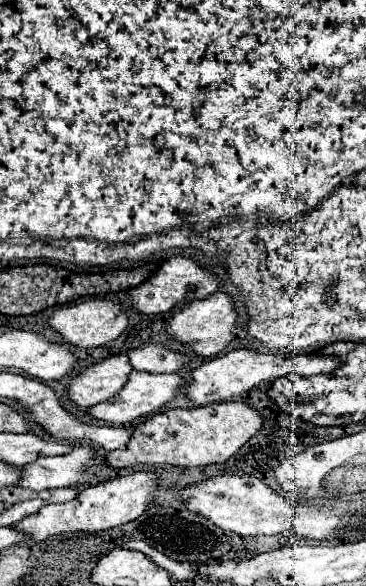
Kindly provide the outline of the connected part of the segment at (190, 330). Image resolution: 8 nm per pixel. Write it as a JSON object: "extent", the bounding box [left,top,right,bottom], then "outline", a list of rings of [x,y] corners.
{"extent":[169,292,239,356],"outline":[[[217,292],[205,300],[193,300],[191,304],[183,306],[171,320],[169,320],[169,334],[183,344],[189,344],[195,354],[201,356],[215,356],[227,350],[229,342],[235,338],[235,328],[239,324],[239,312],[235,302],[229,294]]]}

